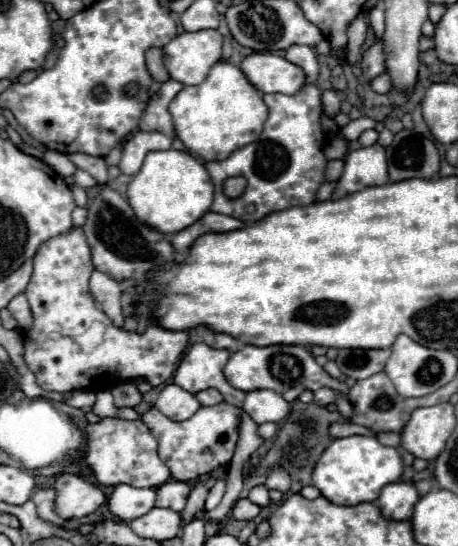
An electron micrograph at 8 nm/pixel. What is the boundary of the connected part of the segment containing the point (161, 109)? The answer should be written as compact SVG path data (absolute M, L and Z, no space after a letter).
M166 80L150 98L142 118L140 118L140 130L156 130L156 132L164 132L166 136L174 134L174 124L172 124L172 116L168 112L168 104L174 100L174 96L182 90L184 86L176 80Z

